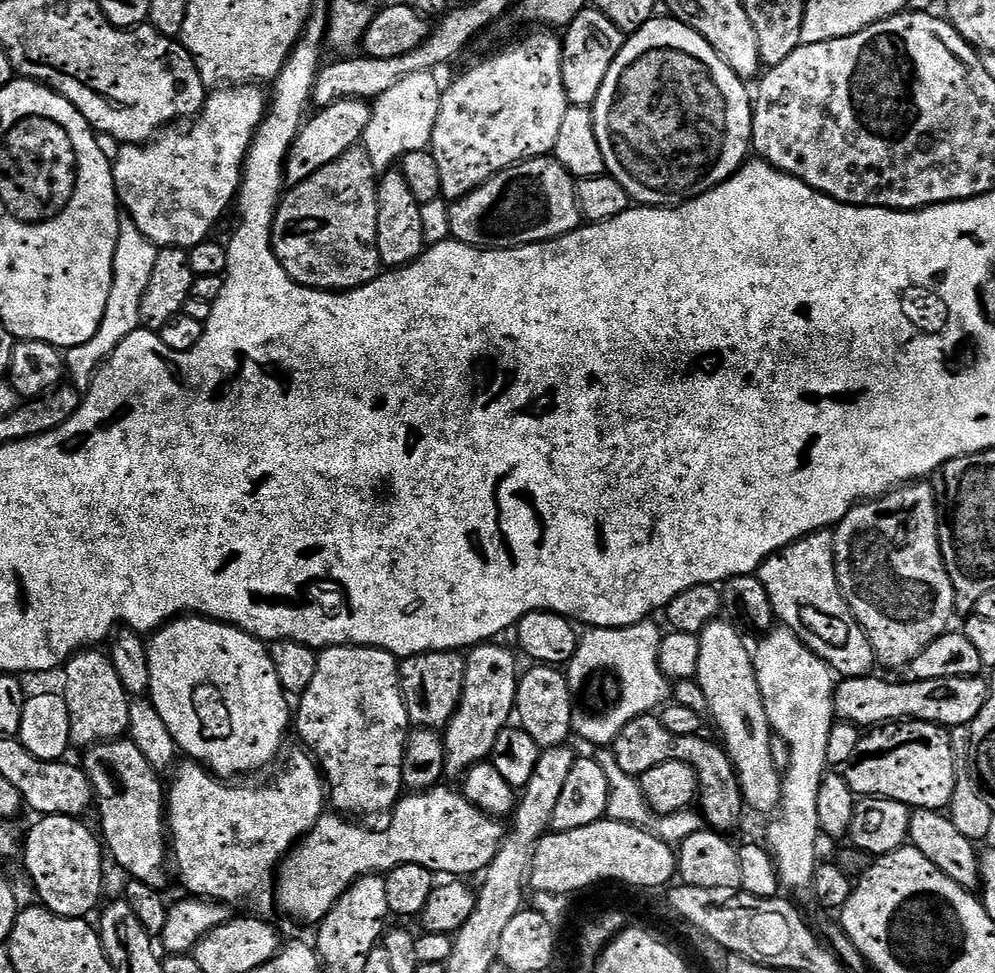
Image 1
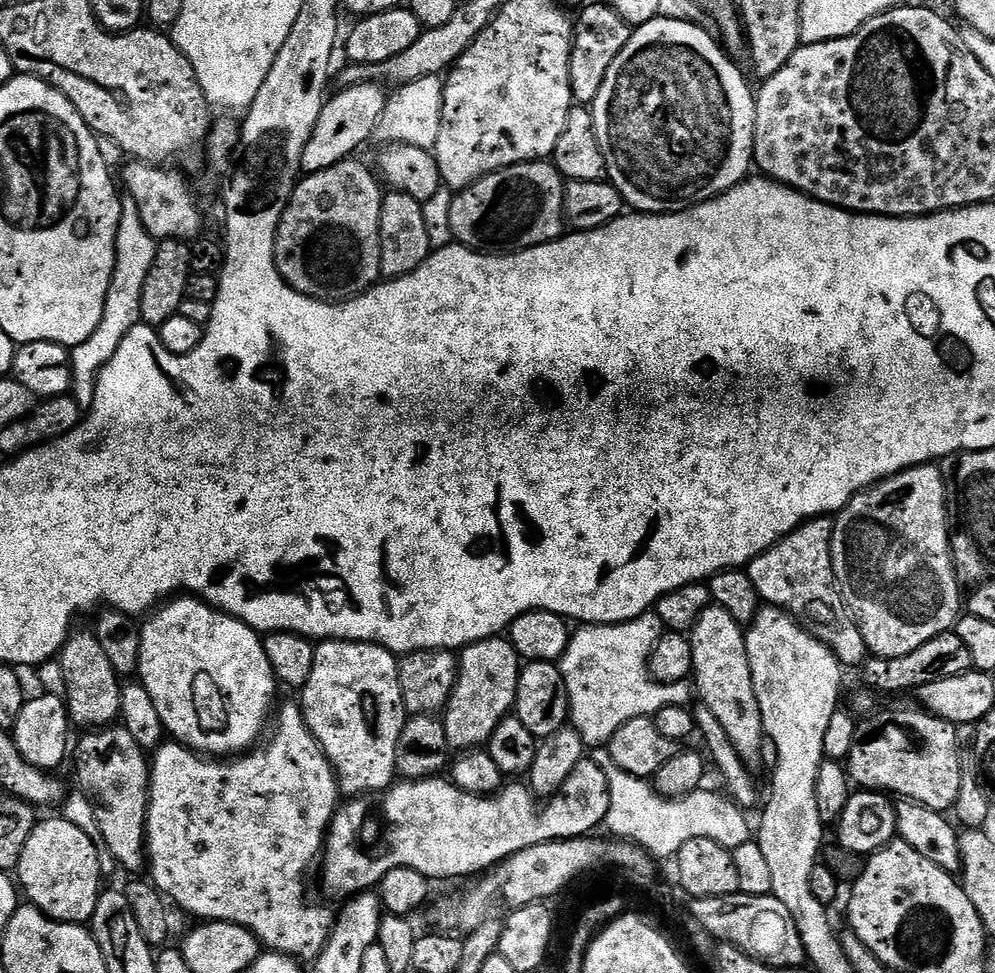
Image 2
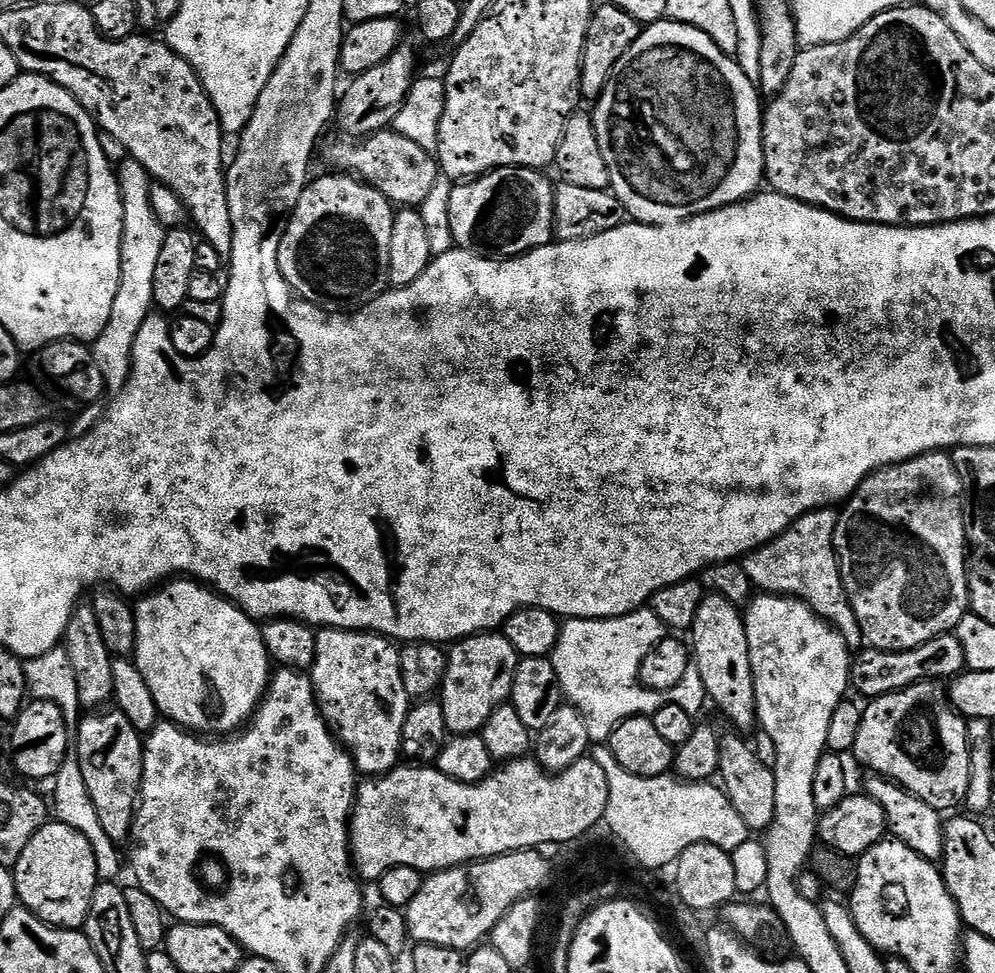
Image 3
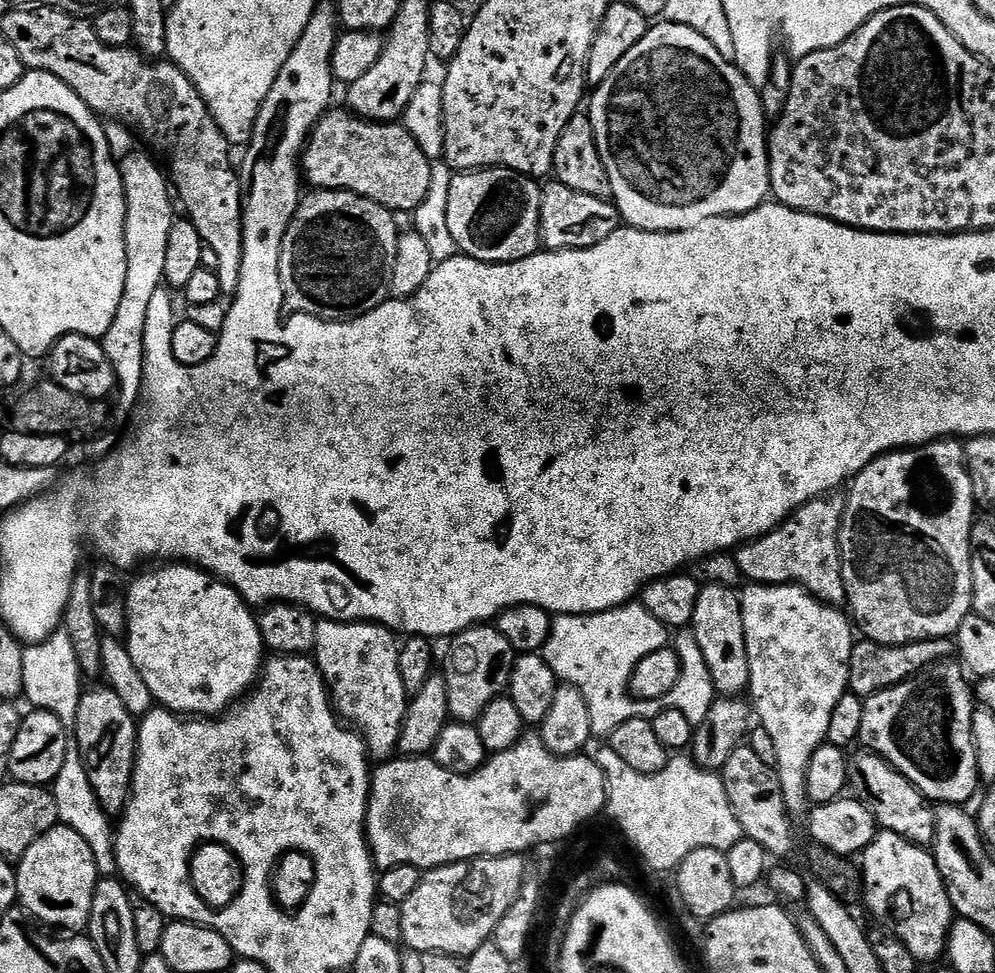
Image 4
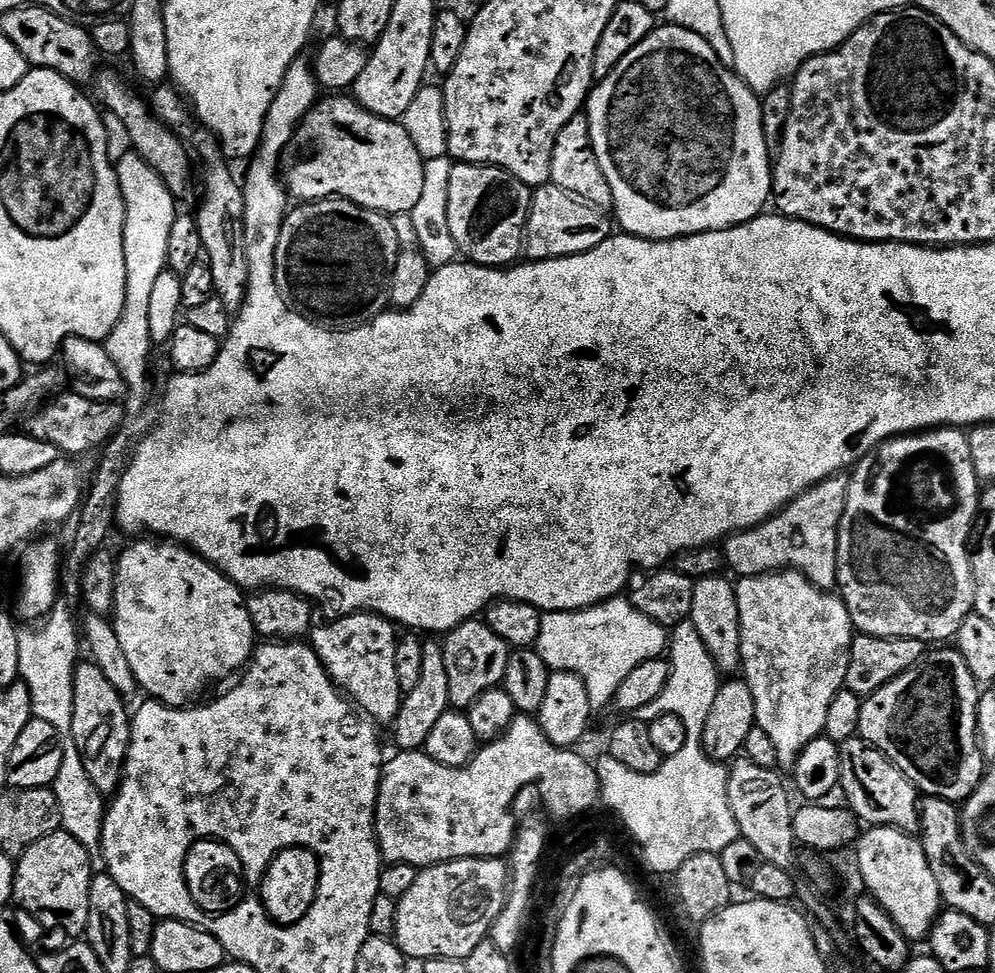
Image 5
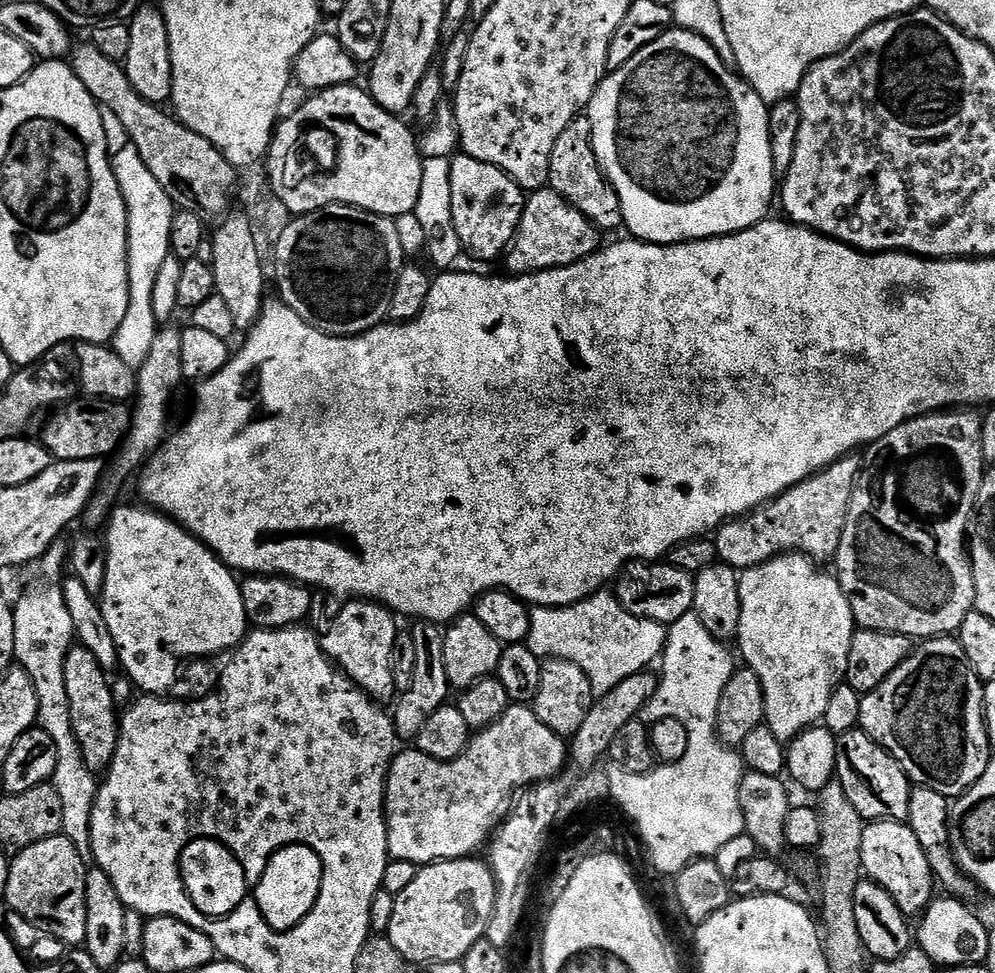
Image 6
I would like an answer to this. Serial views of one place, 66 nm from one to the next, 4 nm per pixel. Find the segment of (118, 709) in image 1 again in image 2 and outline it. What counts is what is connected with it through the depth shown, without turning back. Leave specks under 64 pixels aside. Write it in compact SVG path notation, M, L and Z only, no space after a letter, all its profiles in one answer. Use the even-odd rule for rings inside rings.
M73 631L60 649L58 663L66 674L66 703L68 719L80 730L99 730L115 725L120 720L122 706L122 678L114 666L110 666L110 657L102 650L95 631Z

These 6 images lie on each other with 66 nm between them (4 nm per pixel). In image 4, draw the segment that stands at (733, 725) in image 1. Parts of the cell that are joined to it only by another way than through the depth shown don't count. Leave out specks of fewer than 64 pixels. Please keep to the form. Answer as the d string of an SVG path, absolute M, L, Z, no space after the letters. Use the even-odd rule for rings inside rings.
M703 585L698 594L698 606L694 606L690 630L696 635L702 658L706 658L706 666L710 670L710 678L717 693L720 696L739 697L748 687L750 668L746 654L746 634L742 626L742 606L737 589Z

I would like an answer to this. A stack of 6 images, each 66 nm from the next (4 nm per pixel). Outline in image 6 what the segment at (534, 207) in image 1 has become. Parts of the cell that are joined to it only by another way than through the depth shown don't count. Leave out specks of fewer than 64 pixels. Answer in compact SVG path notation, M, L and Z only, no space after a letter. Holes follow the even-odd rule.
M457 154L451 157L450 206L454 214L454 230L458 230L461 249L480 260L496 260L512 247L526 193L498 166L483 164L478 158Z

